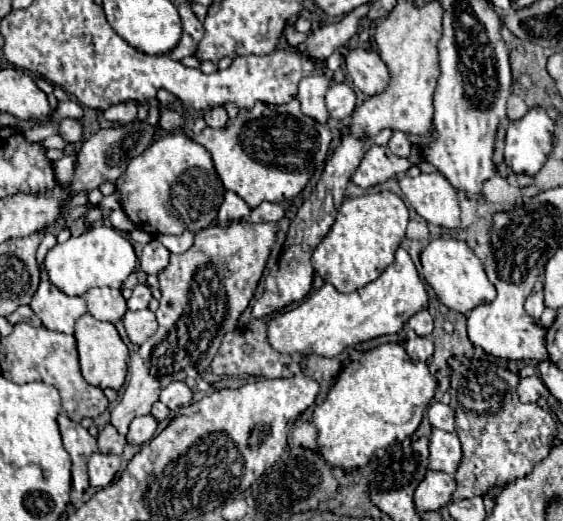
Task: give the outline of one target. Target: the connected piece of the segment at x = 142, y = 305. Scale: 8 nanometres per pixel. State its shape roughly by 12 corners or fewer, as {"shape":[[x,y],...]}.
{"shape":[[136,285],[128,299],[128,309],[146,309],[152,295],[148,285]]}

